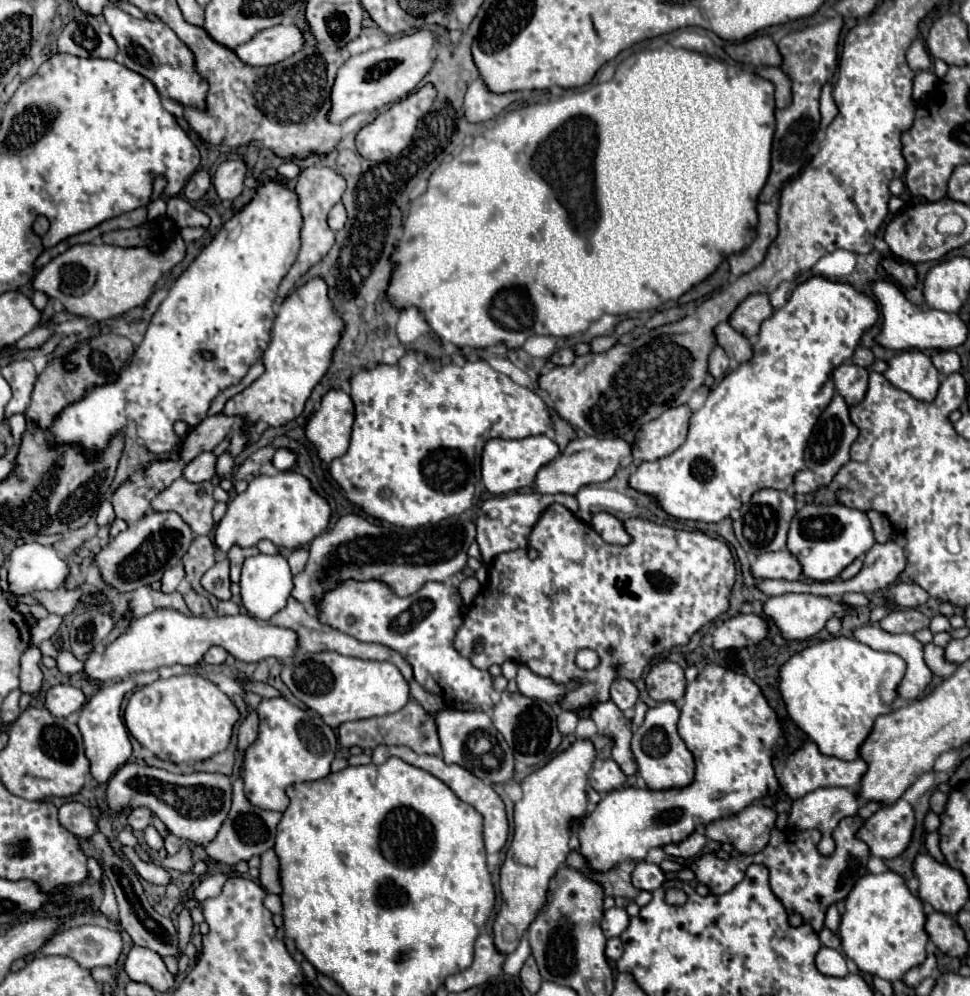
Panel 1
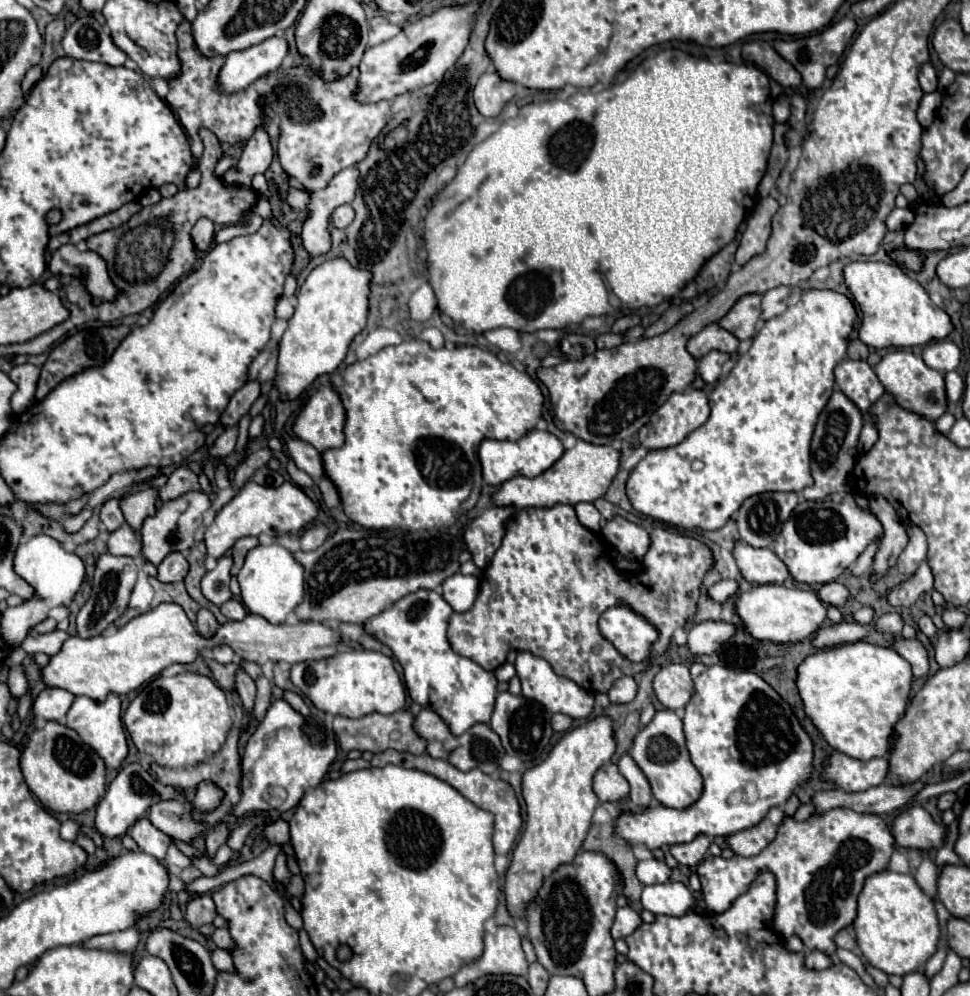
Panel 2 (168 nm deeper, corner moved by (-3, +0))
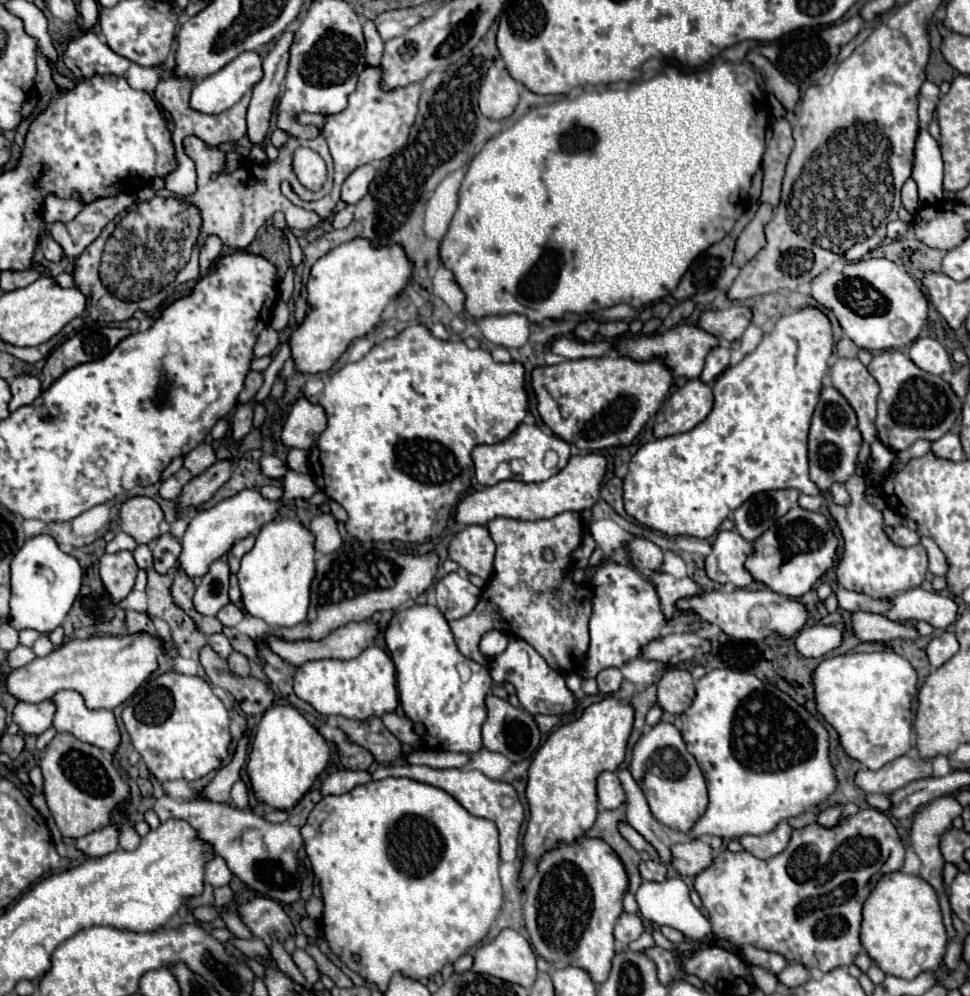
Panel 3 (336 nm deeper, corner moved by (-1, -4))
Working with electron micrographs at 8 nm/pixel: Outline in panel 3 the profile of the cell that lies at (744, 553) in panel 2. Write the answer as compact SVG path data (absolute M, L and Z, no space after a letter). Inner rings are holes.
M718 532L712 554L706 556L704 568L710 580L718 584L734 584L744 588L754 582L754 578L744 568L746 556L752 552L752 546L736 532Z

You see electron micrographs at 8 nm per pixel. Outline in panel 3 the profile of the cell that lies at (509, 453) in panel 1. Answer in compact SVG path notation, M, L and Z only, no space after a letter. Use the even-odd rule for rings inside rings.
M520 424L508 438L496 442L496 444L478 444L472 450L472 462L474 462L474 470L476 470L476 480L484 486L494 486L502 480L524 480L524 482L542 482L548 480L550 476L554 476L558 470L562 470L566 466L570 458L570 444L550 436L546 432L542 432L538 426L530 426L530 424ZM548 450L554 450L558 454L558 464L550 470L544 466L544 456Z

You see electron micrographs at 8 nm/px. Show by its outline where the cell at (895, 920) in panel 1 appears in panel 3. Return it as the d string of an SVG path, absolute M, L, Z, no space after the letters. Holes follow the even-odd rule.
M892 872L878 880L864 902L864 920L860 940L870 958L890 976L912 980L922 972L948 974L944 966L946 928L936 890L920 876Z

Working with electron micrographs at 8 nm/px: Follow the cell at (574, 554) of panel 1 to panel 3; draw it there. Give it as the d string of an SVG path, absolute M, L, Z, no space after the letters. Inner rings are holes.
M562 512L548 520L534 520L534 522L522 522L522 520L508 520L508 518L496 518L488 524L488 532L496 544L496 562L494 562L494 576L484 588L482 598L478 606L464 618L452 620L450 628L454 634L454 640L460 648L460 652L482 666L486 666L486 656L478 650L480 636L488 630L502 630L510 636L520 636L526 642L530 642L536 652L556 670L560 672L572 672L578 670L584 662L584 656L588 652L588 618L592 612L592 590L588 586L578 586L568 578L568 566L570 566L570 552L578 548L584 526L578 512ZM552 548L554 550L554 562L544 562L542 550Z

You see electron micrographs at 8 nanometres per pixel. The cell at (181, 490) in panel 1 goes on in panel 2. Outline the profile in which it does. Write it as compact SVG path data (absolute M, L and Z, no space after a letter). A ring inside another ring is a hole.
M180 466L170 474L168 482L160 488L160 500L168 502L186 492L200 492L200 484L194 472L190 472L186 466Z

